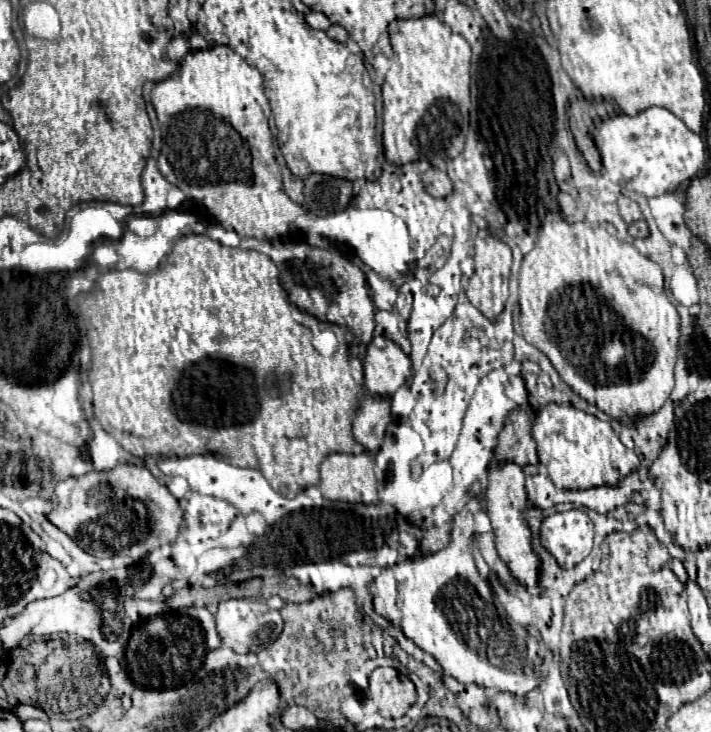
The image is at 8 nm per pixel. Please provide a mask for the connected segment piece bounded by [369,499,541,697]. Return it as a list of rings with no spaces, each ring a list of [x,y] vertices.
[[[471,499],[463,507],[463,511],[457,513],[453,521],[451,541],[445,549],[419,559],[419,567],[415,565],[415,559],[399,561],[393,567],[385,567],[381,575],[375,581],[371,581],[369,593],[373,599],[375,613],[391,621],[395,627],[407,629],[407,625],[411,625],[411,641],[425,653],[429,653],[443,667],[445,675],[451,675],[465,685],[475,683],[485,689],[525,697],[531,689],[539,687],[541,683],[539,641],[529,635],[527,627],[513,621],[499,601],[495,605],[495,597],[491,593],[489,583],[483,581],[483,577],[479,577],[479,571],[475,569],[475,559],[471,557],[471,543],[473,543],[473,515],[479,511],[481,511],[479,501]]]

